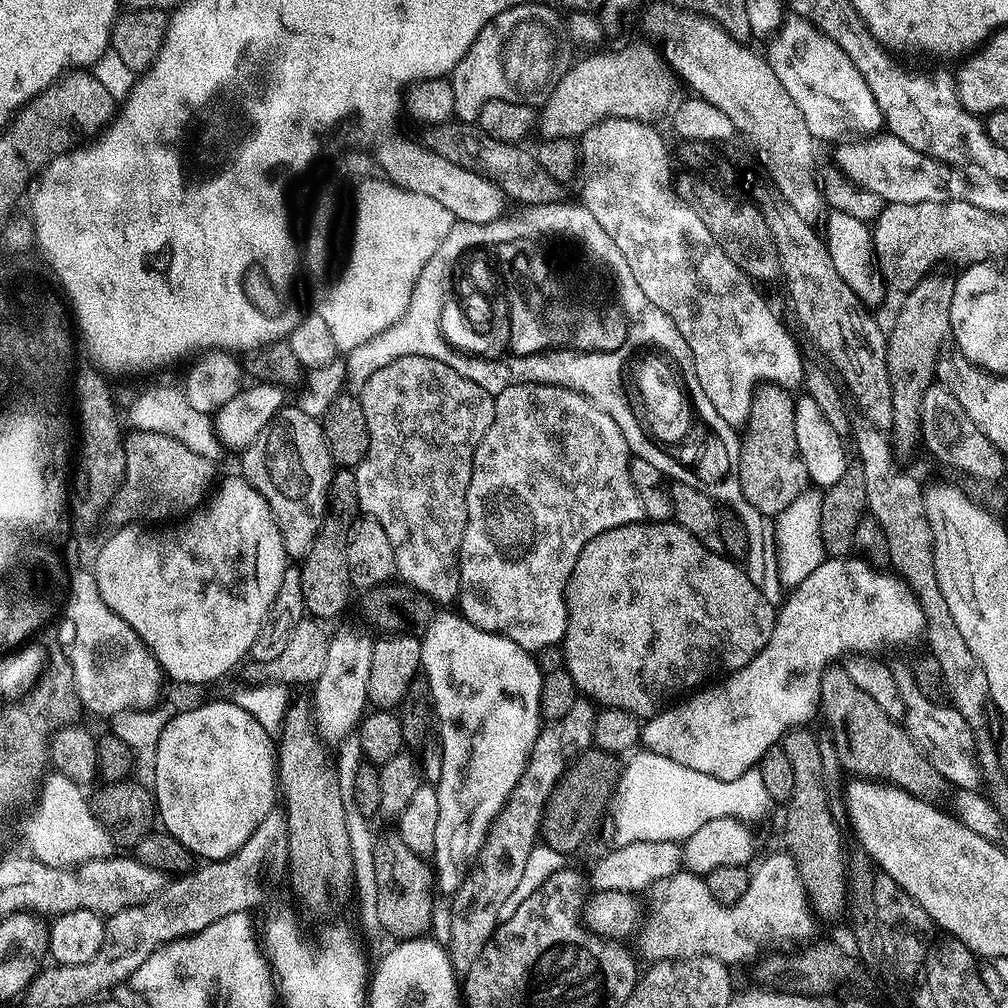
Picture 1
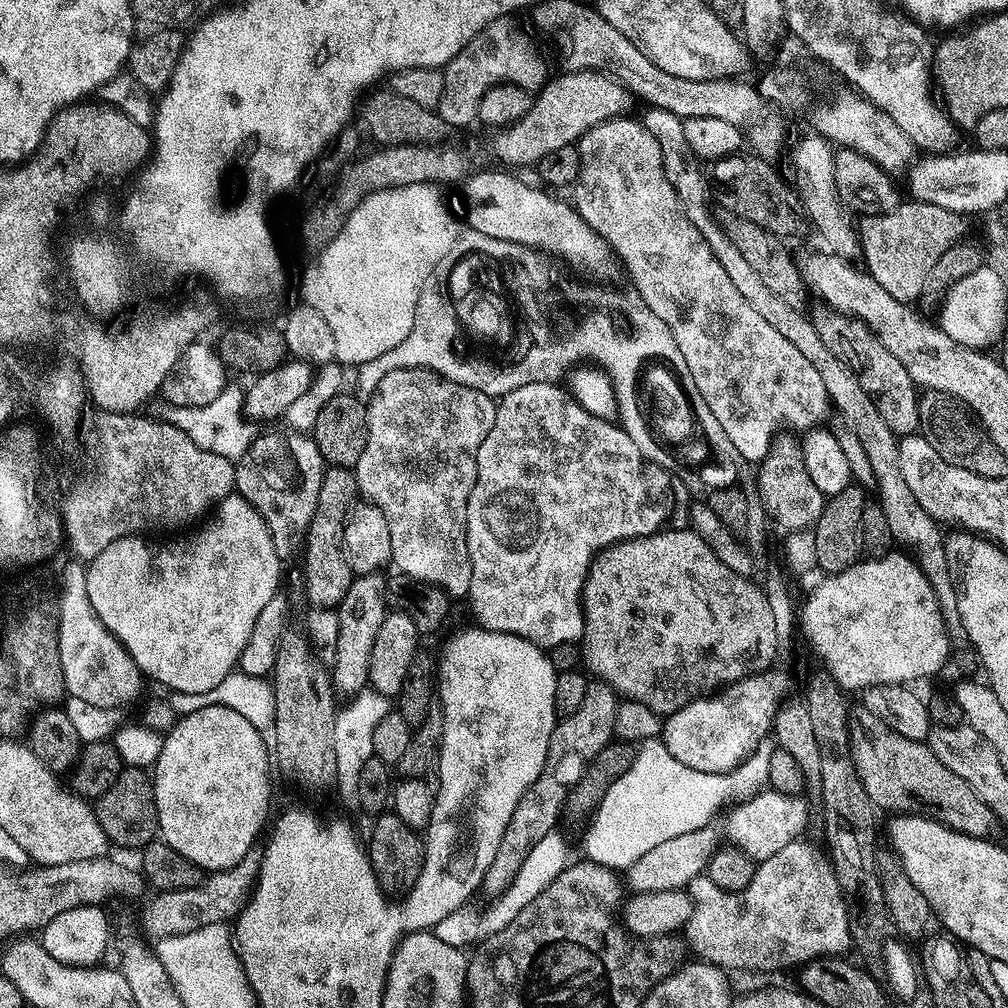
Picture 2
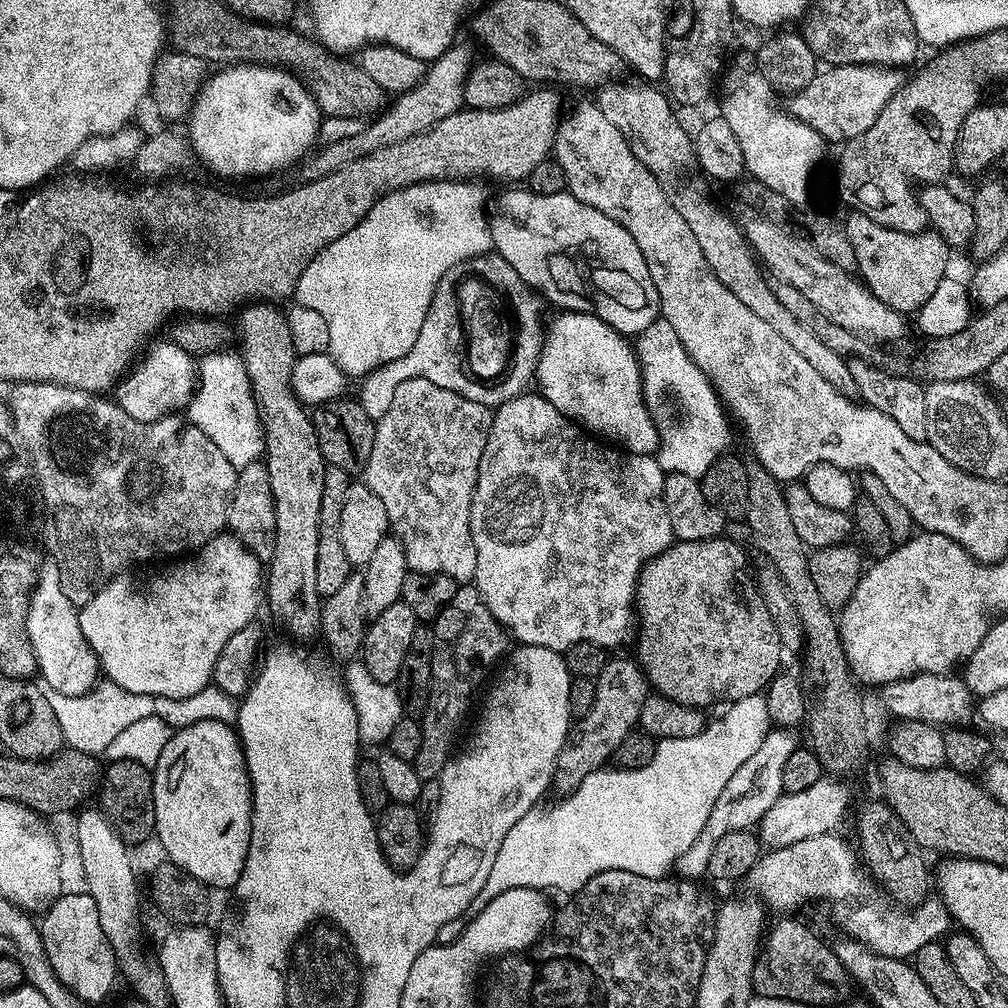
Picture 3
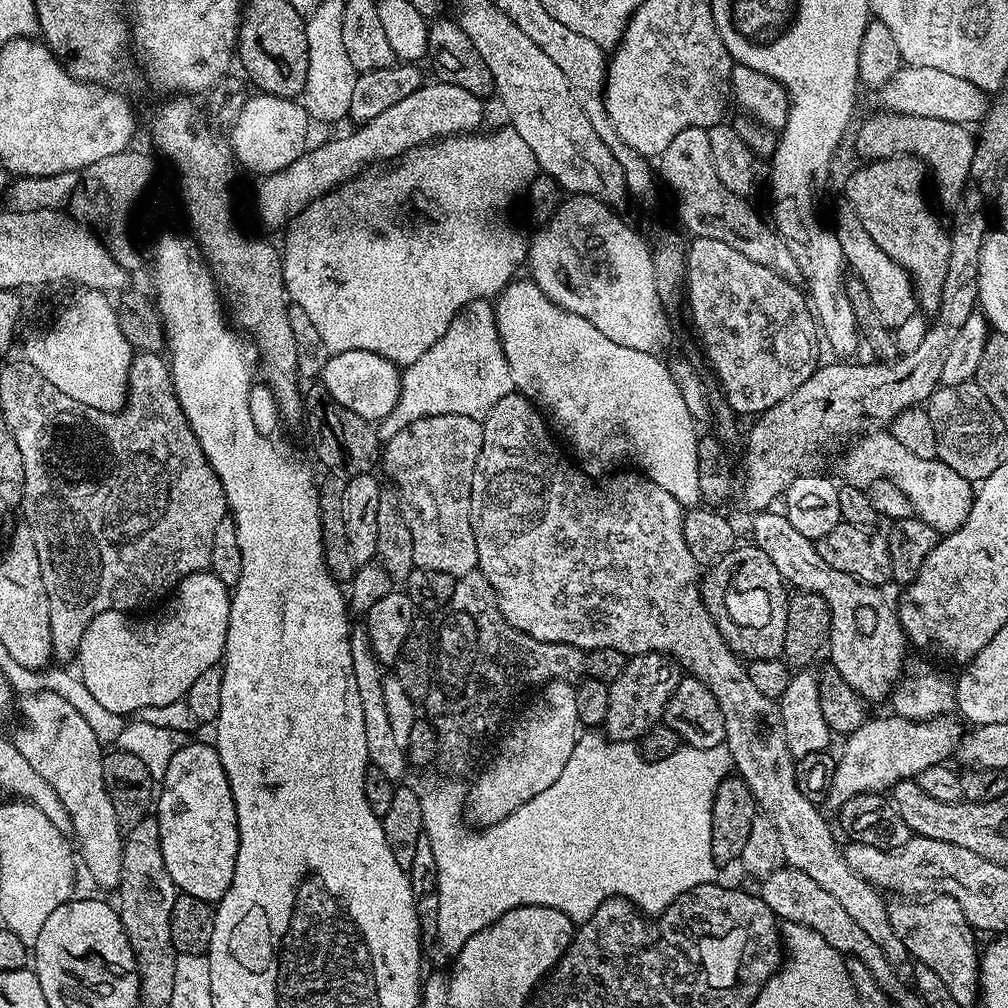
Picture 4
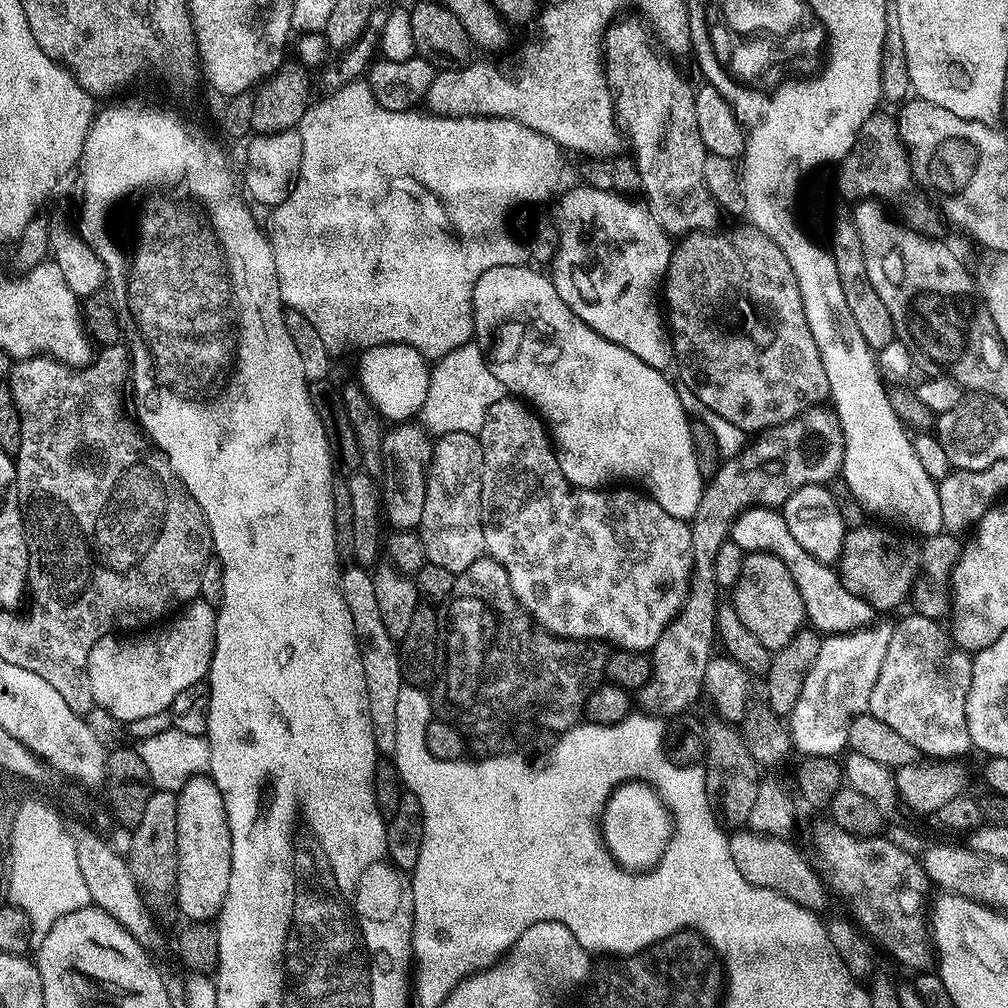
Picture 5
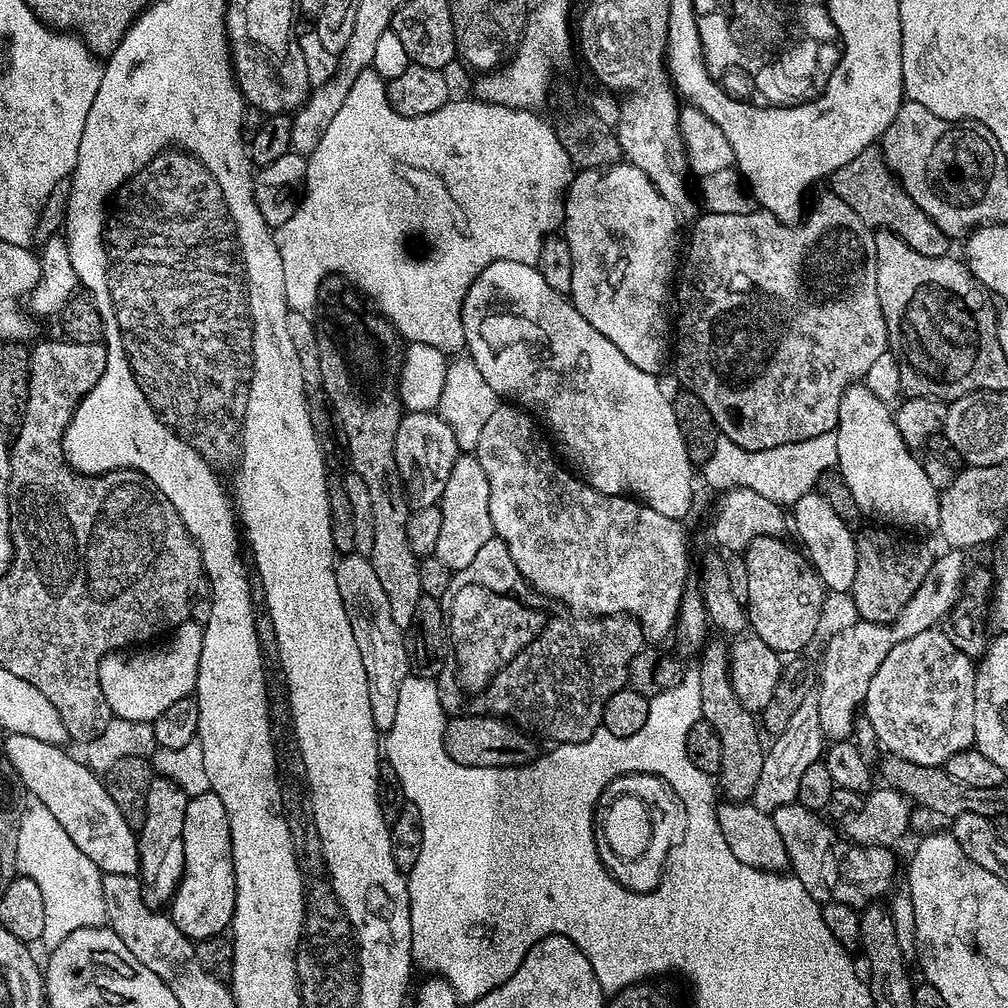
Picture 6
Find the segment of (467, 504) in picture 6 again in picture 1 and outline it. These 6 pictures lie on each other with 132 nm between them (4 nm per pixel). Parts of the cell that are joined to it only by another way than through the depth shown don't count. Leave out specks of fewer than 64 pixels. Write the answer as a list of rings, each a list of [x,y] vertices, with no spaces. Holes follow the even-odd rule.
[[[400,357],[389,365],[383,366],[380,370],[370,375],[369,380],[362,386],[358,393],[358,399],[362,410],[366,414],[366,426],[368,427],[368,453],[366,458],[355,468],[356,500],[360,503],[360,508],[365,517],[371,518],[386,530],[386,538],[390,538],[390,546],[394,546],[394,558],[396,559],[396,570],[399,579],[407,584],[409,588],[416,588],[422,594],[426,594],[433,602],[440,606],[448,604],[457,599],[460,594],[460,565],[458,557],[460,555],[460,543],[466,530],[466,518],[468,517],[468,507],[466,506],[466,494],[470,490],[470,474],[472,473],[472,463],[474,462],[474,450],[478,450],[478,442],[490,430],[494,422],[494,410],[496,409],[496,397],[472,382],[470,378],[461,376],[440,361],[428,357]]]

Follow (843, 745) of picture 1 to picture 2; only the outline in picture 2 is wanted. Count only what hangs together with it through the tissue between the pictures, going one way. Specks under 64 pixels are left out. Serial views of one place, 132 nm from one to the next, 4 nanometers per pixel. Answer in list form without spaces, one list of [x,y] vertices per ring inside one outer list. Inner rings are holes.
[[[863,706],[853,707],[848,717],[848,729],[852,742],[852,757],[862,786],[870,794],[870,802],[888,814],[911,814],[927,817],[946,828],[953,828],[967,836],[991,837],[998,828],[996,815],[970,790],[963,778],[954,770],[946,770],[933,754],[927,743],[902,738],[890,726],[886,726],[870,710]]]

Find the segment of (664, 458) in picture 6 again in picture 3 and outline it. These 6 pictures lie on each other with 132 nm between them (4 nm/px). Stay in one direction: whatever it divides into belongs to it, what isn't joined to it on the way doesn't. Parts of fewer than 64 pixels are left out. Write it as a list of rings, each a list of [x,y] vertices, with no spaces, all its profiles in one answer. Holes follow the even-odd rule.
[[[564,310],[556,315],[560,316],[553,318],[552,325],[549,328],[547,325],[542,336],[535,373],[535,379],[538,382],[540,380],[541,384],[539,395],[545,396],[563,416],[579,422],[589,433],[619,446],[623,451],[637,452],[643,456],[655,453],[660,445],[659,432],[645,400],[641,365],[633,345],[590,312]]]

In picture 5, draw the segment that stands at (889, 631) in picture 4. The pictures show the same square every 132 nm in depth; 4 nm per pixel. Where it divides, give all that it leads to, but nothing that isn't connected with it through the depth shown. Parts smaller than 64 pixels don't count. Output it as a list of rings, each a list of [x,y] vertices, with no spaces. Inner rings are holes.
[[[774,508],[746,509],[733,522],[730,538],[745,554],[768,552],[784,563],[786,570],[790,570],[790,578],[794,578],[794,586],[798,586],[798,594],[802,594],[807,623],[815,631],[821,634],[839,634],[860,630],[873,623],[874,609],[842,586],[837,569],[818,562],[818,558],[806,554],[806,550],[798,546],[794,534],[790,534],[790,526],[786,526],[783,511]]]

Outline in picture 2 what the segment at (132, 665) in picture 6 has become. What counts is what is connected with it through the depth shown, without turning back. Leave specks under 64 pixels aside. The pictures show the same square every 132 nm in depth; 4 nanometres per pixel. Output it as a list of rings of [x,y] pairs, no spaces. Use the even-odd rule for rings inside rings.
[[[239,494],[217,504],[211,515],[192,531],[161,539],[161,544],[144,536],[123,536],[110,542],[102,554],[90,561],[85,578],[93,614],[128,651],[147,679],[149,676],[165,684],[172,692],[202,694],[214,690],[237,667],[242,646],[246,646],[258,614],[278,594],[282,558],[274,550],[266,522]]]

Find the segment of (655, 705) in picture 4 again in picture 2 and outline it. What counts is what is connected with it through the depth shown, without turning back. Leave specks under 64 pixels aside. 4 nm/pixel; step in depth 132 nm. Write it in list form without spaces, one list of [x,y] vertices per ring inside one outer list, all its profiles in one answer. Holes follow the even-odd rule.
[[[596,678],[586,690],[586,698],[574,714],[563,717],[550,734],[550,746],[546,754],[546,762],[542,766],[542,774],[522,794],[522,802],[514,810],[514,818],[510,818],[510,826],[506,826],[506,834],[502,834],[502,846],[498,846],[498,854],[494,862],[490,862],[490,870],[482,885],[483,891],[491,894],[499,893],[508,887],[513,876],[522,866],[522,862],[530,854],[530,850],[542,838],[553,835],[560,815],[566,812],[566,801],[574,785],[583,778],[585,772],[592,767],[592,761],[607,744],[613,743],[618,693],[603,680]]]

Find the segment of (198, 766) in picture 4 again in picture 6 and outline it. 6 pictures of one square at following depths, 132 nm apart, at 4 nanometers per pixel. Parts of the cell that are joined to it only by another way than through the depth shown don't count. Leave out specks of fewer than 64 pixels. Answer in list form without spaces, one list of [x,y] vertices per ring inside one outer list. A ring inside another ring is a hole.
[[[210,790],[191,797],[186,806],[184,823],[184,872],[180,875],[180,884],[170,901],[170,915],[173,922],[186,934],[189,940],[199,942],[229,931],[236,905],[236,875],[232,857],[232,839],[230,822],[226,818],[226,806],[220,804],[218,794]]]

